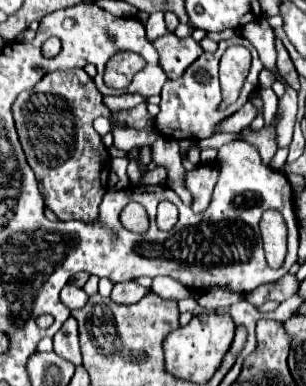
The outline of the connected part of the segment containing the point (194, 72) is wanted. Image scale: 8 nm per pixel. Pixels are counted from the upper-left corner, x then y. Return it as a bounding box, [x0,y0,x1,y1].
[155,36,263,140]

